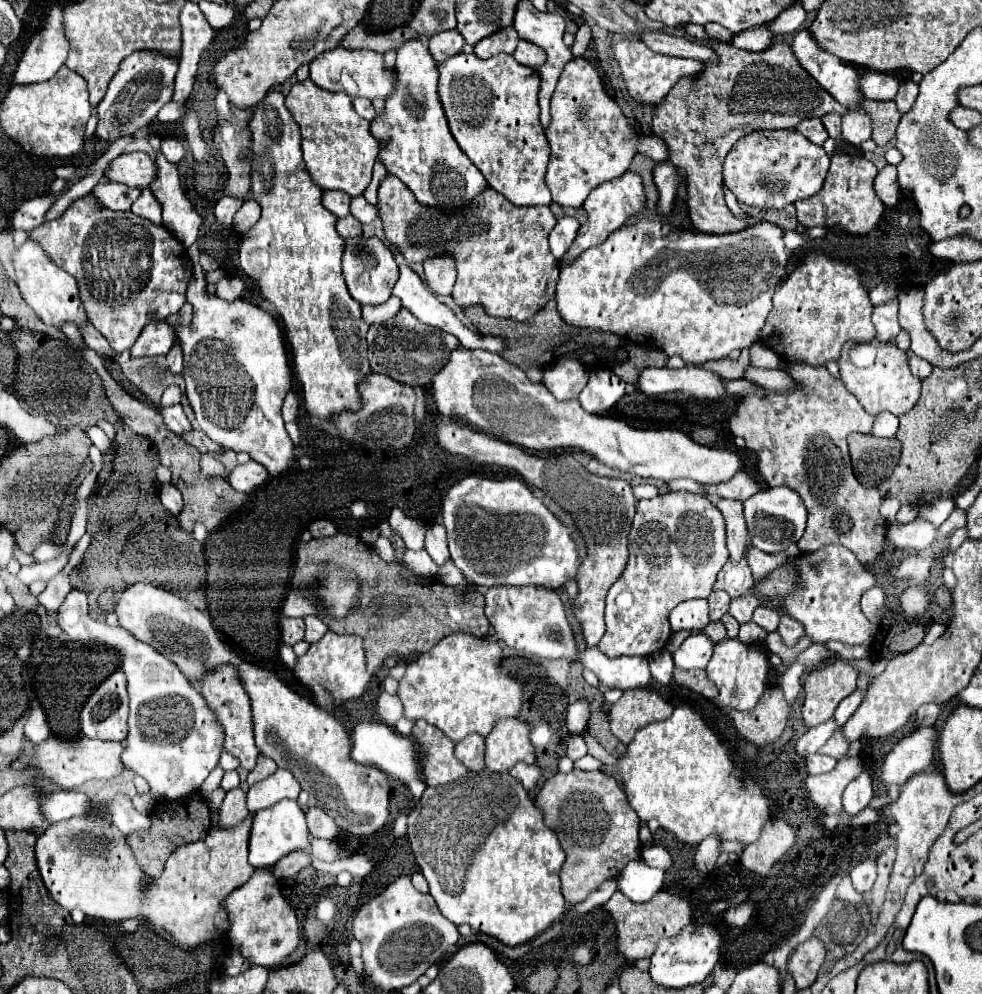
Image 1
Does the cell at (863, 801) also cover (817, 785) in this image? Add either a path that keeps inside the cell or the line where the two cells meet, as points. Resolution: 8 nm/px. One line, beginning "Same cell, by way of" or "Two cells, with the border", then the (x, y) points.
Two cells, with the border (850, 815), (844, 811), (842, 795), (849, 782), (859, 776), (864, 769)

